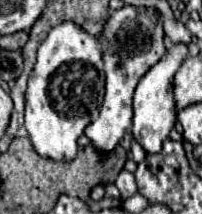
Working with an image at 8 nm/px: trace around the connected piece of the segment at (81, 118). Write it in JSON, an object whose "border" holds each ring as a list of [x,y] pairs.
{"border":[[[61,22],[39,46],[35,66],[27,78],[25,128],[35,150],[51,160],[73,160],[77,156],[77,138],[91,122],[89,106],[99,102],[103,92],[105,76],[99,40],[75,22]]]}

